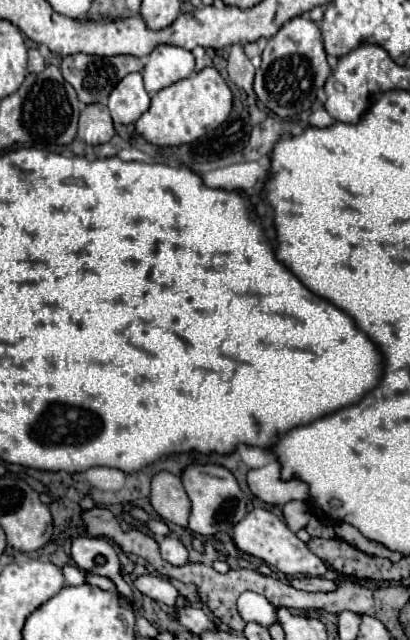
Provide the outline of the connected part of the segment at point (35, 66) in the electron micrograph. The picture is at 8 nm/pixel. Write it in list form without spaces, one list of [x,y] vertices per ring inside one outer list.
[[[29,49],[29,71],[39,73],[43,69],[45,69],[45,59],[41,57],[41,53],[37,49]]]

